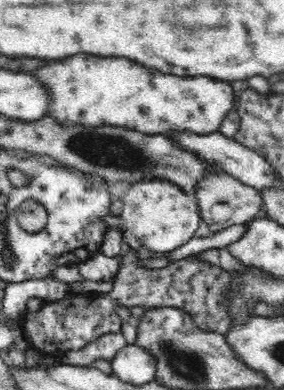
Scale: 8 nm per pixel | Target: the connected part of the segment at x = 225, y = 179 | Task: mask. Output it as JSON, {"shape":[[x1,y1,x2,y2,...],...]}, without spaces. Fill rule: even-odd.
{"shape":[[222,171,218,173,210,173,209,175,202,177,197,182,197,191,195,192,195,195,197,196,201,218,212,234,220,232,221,230,224,230,224,228,232,226,232,224,246,225,258,216,258,212,262,210,263,206,263,198,260,190,248,186,247,184,240,182,235,176],[224,202,232,208,232,215,225,223,214,222,210,210,212,210,212,206,216,206,216,204,224,204]]}

